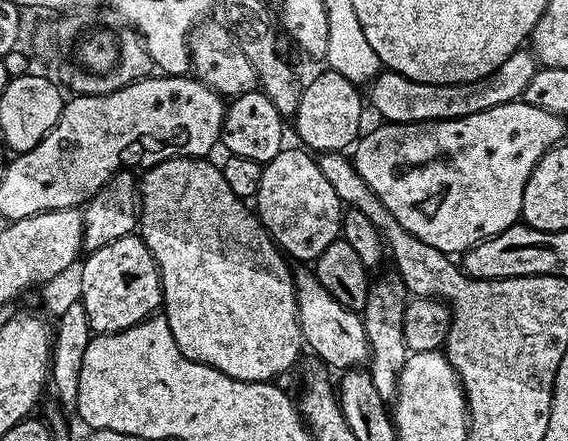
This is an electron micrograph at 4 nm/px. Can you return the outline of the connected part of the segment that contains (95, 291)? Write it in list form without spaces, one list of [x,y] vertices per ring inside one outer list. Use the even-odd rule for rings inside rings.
[[[138,233],[121,236],[113,240],[113,244],[105,244],[105,248],[90,251],[82,259],[83,271],[79,274],[78,301],[85,308],[85,316],[89,316],[92,335],[112,334],[133,328],[139,322],[152,317],[163,305],[163,289],[159,279],[159,269]]]

